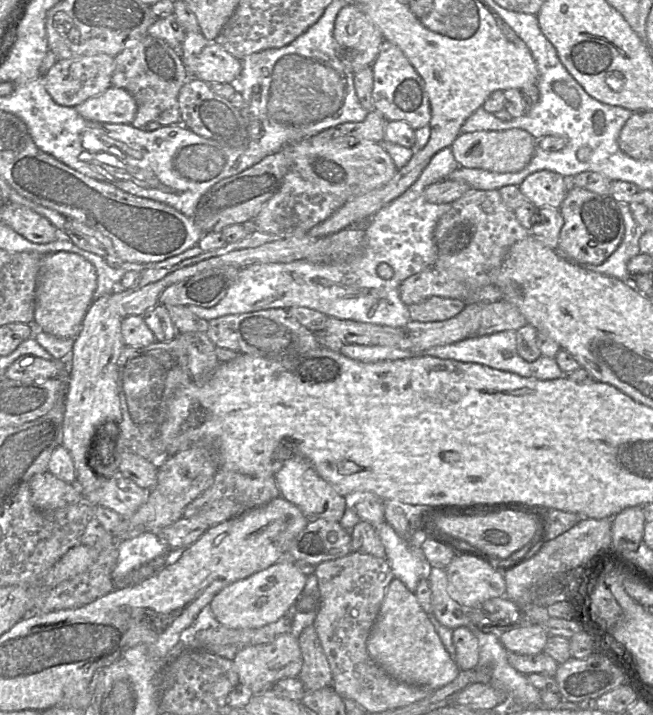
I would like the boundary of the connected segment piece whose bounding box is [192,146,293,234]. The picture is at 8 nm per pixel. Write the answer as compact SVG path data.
M285 146L246 170L213 185L199 200L194 224L204 233L222 231L233 224L250 224L263 205L281 188L285 175L293 170L293 147Z

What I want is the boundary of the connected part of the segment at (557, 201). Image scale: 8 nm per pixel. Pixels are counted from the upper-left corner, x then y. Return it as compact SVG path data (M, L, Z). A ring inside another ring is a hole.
M541 170L527 176L518 187L537 209L559 209L569 191L570 181L555 172Z

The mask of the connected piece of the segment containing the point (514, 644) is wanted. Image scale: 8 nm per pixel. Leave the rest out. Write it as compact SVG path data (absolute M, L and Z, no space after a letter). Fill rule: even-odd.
M540 625L511 629L499 635L502 646L519 655L536 655L543 652L549 634Z

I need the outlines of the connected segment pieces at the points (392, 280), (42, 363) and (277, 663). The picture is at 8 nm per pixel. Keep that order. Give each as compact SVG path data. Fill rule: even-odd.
M451 146L436 152L416 181L366 222L364 248L350 260L333 265L313 264L305 259L290 263L252 264L240 270L235 283L215 306L188 305L189 309L198 317L210 321L225 315L271 308L307 307L339 320L405 326L411 319L408 306L400 298L399 287L405 279L434 264L437 258L434 230L439 218L451 207L451 203L428 202L424 190L445 180L458 167ZM381 264L392 269L389 279L378 274Z
M23 355L16 359L6 370L5 377L20 381L43 381L60 377L64 361L52 361L33 355Z
M291 633L281 634L267 644L242 647L232 661L239 683L248 687L253 695L263 693L280 679L299 677L303 664L298 638Z

